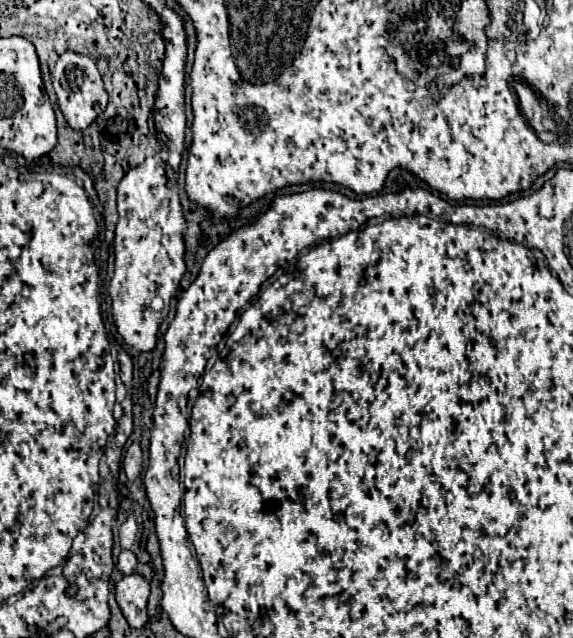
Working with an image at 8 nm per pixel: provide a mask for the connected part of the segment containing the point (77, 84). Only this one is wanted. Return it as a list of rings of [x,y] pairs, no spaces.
[[[64,52],[56,62],[56,68],[52,72],[52,82],[54,82],[56,96],[58,96],[58,106],[66,122],[74,130],[88,128],[96,120],[96,116],[104,112],[108,104],[108,94],[106,94],[102,76],[90,56],[76,54],[76,52]]]

